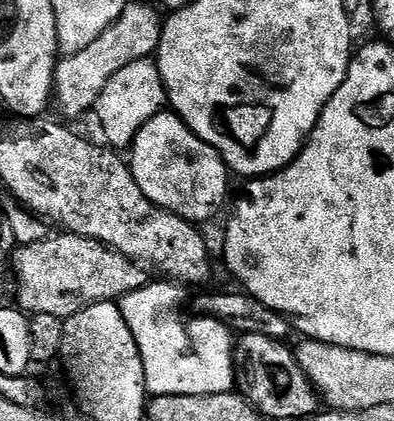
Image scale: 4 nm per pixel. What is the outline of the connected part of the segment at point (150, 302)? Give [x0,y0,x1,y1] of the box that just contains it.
[121,281,236,396]

